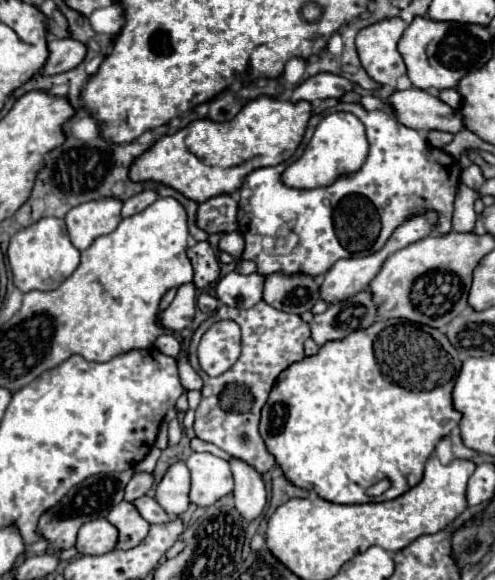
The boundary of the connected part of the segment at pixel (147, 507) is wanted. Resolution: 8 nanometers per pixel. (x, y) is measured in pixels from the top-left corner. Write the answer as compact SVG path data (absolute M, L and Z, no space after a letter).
M138 497L132 501L132 505L138 509L138 513L148 521L148 523L166 523L168 521L168 513L156 503L156 499L152 497Z

